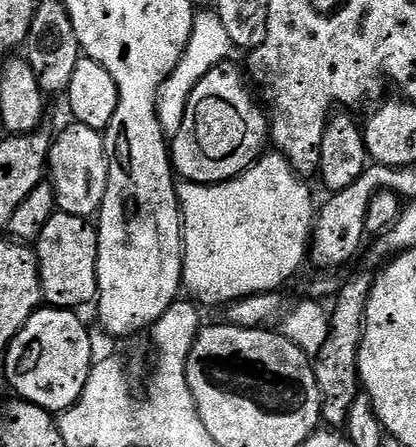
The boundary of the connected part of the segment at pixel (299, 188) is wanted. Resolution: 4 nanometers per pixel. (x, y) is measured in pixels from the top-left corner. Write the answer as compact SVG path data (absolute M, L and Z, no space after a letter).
M266 153L250 170L226 183L177 184L182 209L182 281L196 302L229 305L249 295L274 293L301 269L308 259L316 218L316 203L310 200L306 183L285 155Z

